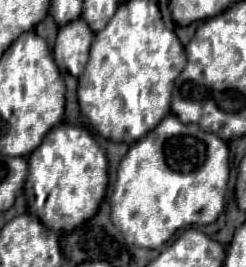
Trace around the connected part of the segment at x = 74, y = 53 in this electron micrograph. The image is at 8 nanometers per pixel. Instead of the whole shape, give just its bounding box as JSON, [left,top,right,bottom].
[53,19,93,77]

